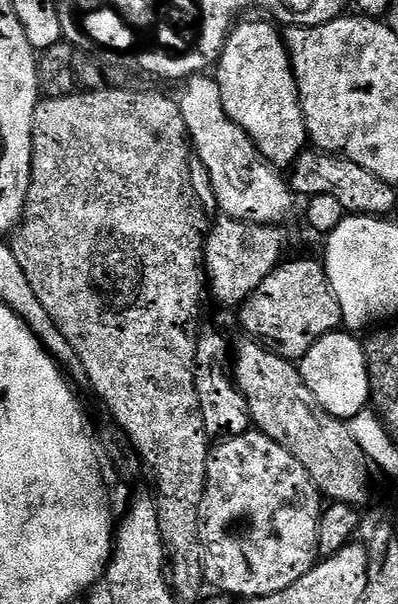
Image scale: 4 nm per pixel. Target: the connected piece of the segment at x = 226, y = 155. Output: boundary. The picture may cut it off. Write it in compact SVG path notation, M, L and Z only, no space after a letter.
M200 74L191 77L182 85L182 88L183 96L178 97L179 109L185 118L189 143L194 155L199 156L201 162L205 164L206 170L209 170L210 181L213 182L213 190L219 203L218 211L222 215L234 220L243 220L247 224L282 225L282 220L294 210L297 197L292 192L290 183L284 177L283 180L279 177L282 175L275 165L269 163L256 150L253 142L247 136L247 131L233 123L225 114L225 110L221 106L221 92L218 84L210 75Z

